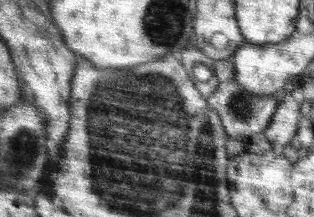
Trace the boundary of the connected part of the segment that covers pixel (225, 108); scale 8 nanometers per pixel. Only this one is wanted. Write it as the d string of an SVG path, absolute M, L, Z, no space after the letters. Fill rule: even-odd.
M229 79L223 83L218 83L216 90L206 97L209 104L221 116L222 126L226 134L233 139L245 141L251 135L257 135L267 129L271 123L274 113L280 101L286 93L285 89L277 91L270 96L256 96L255 94L244 92L237 80Z

